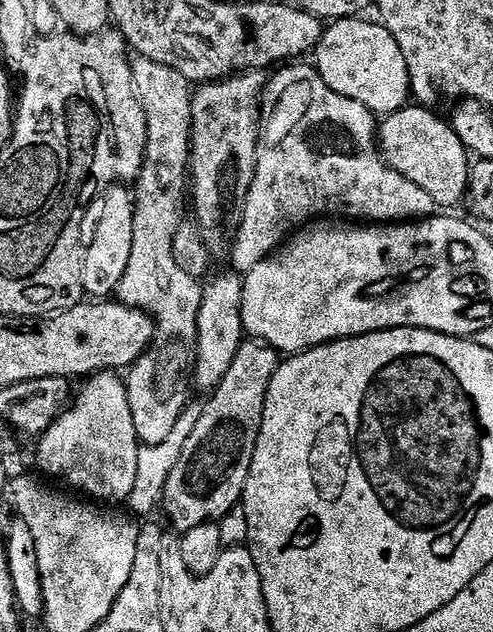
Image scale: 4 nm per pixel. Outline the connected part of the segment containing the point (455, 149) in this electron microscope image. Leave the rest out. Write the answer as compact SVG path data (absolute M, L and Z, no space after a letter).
M407 106L399 112L389 113L380 124L382 155L392 167L404 174L420 190L432 194L435 205L450 210L453 204L467 199L470 191L471 153L460 142L453 127L426 106Z

